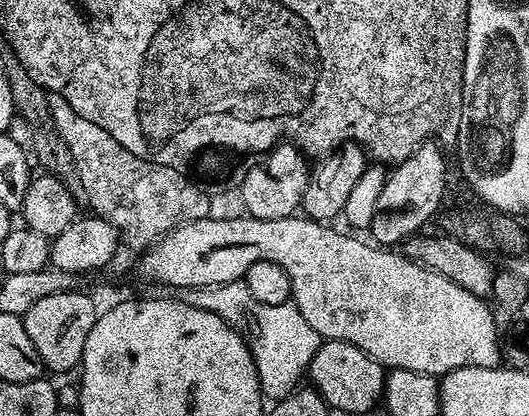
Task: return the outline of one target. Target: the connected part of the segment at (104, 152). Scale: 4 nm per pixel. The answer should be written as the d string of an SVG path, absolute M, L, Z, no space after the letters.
M49 95L49 105L58 133L71 149L71 171L83 185L88 210L107 220L117 230L124 246L126 243L129 247L148 249L184 223L210 218L210 196L190 176L167 169L167 165L155 165L142 155L123 149L107 129L75 113L63 97Z

